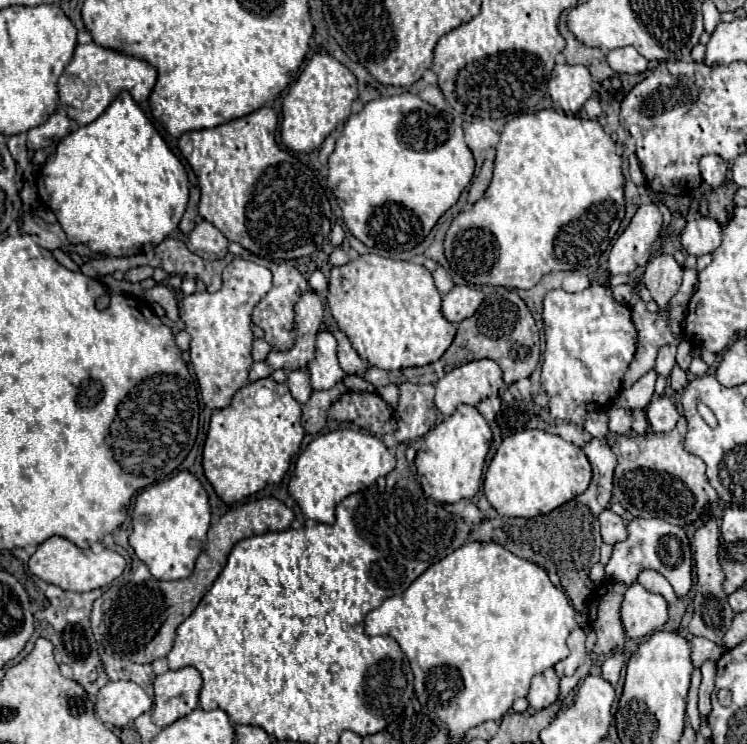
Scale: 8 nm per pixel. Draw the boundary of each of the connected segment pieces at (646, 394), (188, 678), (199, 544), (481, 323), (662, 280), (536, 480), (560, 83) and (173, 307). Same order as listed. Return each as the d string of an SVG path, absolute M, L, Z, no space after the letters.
M650 370L644 374L636 384L632 384L628 390L624 390L618 398L618 404L622 408L646 408L652 394L654 394L654 382L656 382L656 372Z
M192 666L180 670L168 670L156 676L152 722L164 728L196 710L200 688L202 688L202 676Z
M178 472L176 476L144 488L136 496L132 512L132 534L128 538L136 556L150 568L156 580L182 580L194 570L194 562L204 548L206 532L210 526L208 496L198 478L190 472Z
M496 288L494 292L486 294L478 312L458 324L456 338L450 344L450 348L444 352L444 356L430 366L436 372L437 382L452 368L462 366L472 360L482 360L482 358L490 358L490 360L498 362L498 366L504 372L506 384L528 378L532 374L532 370L536 368L536 364L540 360L538 328L536 328L536 322L534 322L530 310L526 308L524 300L516 294L516 290Z
M656 254L650 258L642 282L646 284L652 298L658 302L659 309L665 310L668 300L678 292L682 284L682 268L674 260L674 256Z
M522 430L504 438L496 450L484 474L484 494L500 516L534 518L582 494L590 478L592 468L582 448L542 430Z
M556 66L548 82L548 92L554 104L566 114L576 114L592 96L592 78L586 66Z
M156 284L154 288L150 288L150 290L144 294L144 300L160 304L160 306L166 310L166 316L168 316L180 330L184 328L184 322L182 322L180 316L178 316L178 304L176 304L176 298L174 298L174 294L172 294L172 290L170 290L168 286Z

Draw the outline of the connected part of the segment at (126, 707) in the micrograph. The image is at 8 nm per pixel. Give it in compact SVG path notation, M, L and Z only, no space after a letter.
M128 680L108 682L96 696L96 716L114 728L134 722L150 708L152 698L142 690L142 686Z

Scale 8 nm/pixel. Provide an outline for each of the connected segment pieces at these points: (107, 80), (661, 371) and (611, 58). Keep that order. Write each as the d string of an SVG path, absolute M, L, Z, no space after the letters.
M94 42L78 44L72 62L64 68L58 80L60 106L78 126L86 126L94 122L120 92L128 90L132 98L141 103L149 99L154 84L156 84L156 68L152 64L120 54L116 50L102 48Z
M664 346L658 352L658 358L656 358L656 372L658 372L658 376L664 376L664 378L670 376L672 366L676 364L674 356L676 356L676 346Z
M632 46L610 50L606 58L610 68L614 68L620 74L640 74L640 72L646 72L648 68L648 60L640 56L638 50L634 50Z

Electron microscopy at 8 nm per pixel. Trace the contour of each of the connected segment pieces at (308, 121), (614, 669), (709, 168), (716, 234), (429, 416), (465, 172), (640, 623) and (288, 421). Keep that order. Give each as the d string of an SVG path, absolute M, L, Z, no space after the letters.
M326 52L314 54L304 66L298 80L290 86L282 100L282 144L294 152L318 150L324 138L350 116L350 104L358 98L356 76Z
M614 650L602 664L602 678L608 680L610 684L616 684L620 678L620 670L624 664L624 652L622 650Z
M704 156L700 160L700 172L702 178L708 186L716 188L726 180L726 172L728 172L728 164L720 158L720 156Z
M700 218L686 224L680 234L682 248L692 256L702 256L714 252L722 244L722 228L712 218Z
M404 382L400 388L400 400L396 406L398 428L390 434L392 440L384 440L388 448L400 442L414 442L428 434L436 424L436 406L434 406L434 386L432 384L410 384Z
M410 92L376 98L362 112L352 114L328 158L328 186L342 208L344 224L366 246L388 252L412 250L420 244L438 218L458 202L472 176L474 156L464 142L462 128L442 118L440 110Z
M632 584L624 594L620 618L626 636L638 640L664 628L668 620L668 604L662 596L648 592L640 584Z
M272 378L246 384L234 394L230 406L212 414L202 452L202 468L222 502L240 502L266 484L282 480L288 472L290 458L300 450L304 438L300 416L300 404L292 398L288 386Z

